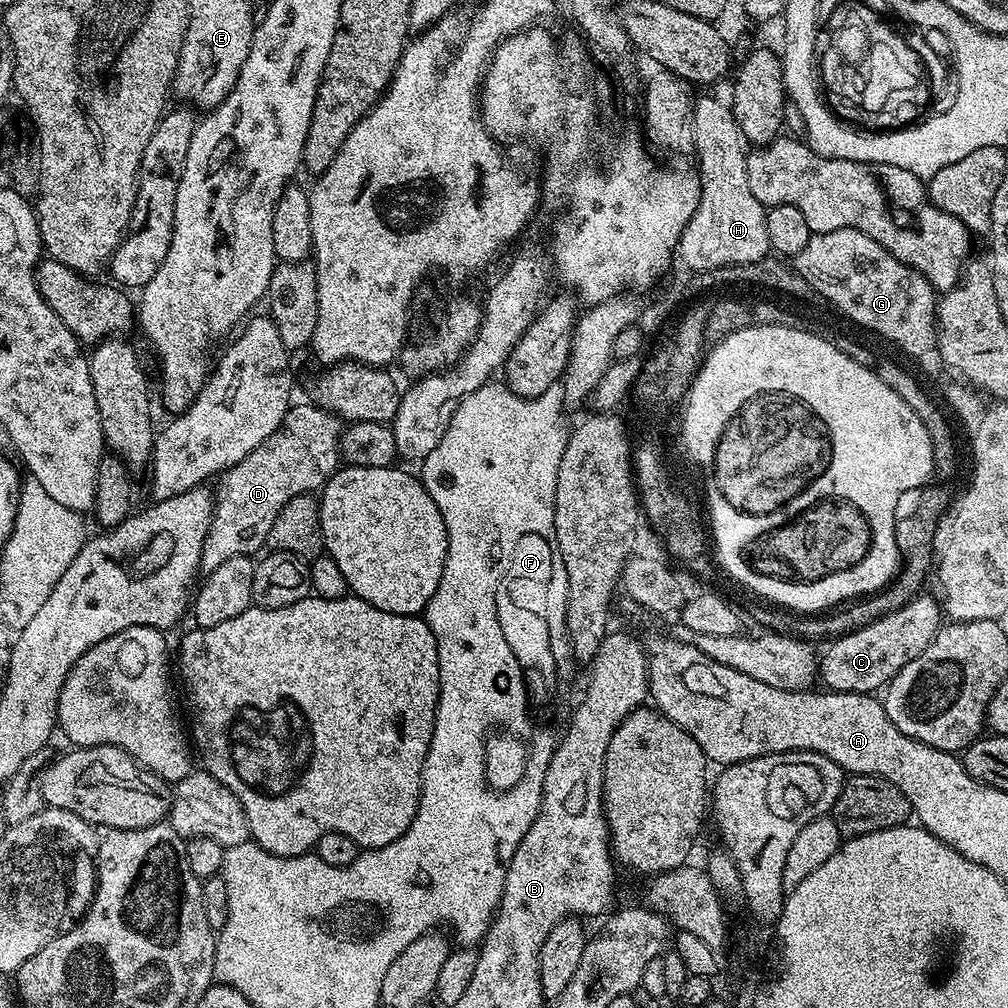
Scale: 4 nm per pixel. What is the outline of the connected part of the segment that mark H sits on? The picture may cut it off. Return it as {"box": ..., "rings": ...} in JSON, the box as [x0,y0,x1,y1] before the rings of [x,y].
{"box":[678,96,770,273],"rings":[[[704,96],[695,101],[692,105],[692,147],[694,149],[694,160],[700,163],[700,172],[698,171],[698,179],[700,181],[700,201],[694,210],[694,214],[690,218],[690,222],[684,227],[684,233],[680,236],[678,245],[678,260],[681,260],[688,268],[693,268],[693,273],[705,273],[718,270],[722,267],[732,267],[735,264],[756,263],[760,259],[767,257],[770,252],[770,238],[766,234],[766,208],[765,205],[758,202],[758,198],[754,198],[754,194],[750,194],[750,182],[746,174],[746,144],[740,135],[740,129],[736,127],[736,120],[732,117],[732,109],[727,103],[724,104],[720,100],[715,100],[712,96]]]}

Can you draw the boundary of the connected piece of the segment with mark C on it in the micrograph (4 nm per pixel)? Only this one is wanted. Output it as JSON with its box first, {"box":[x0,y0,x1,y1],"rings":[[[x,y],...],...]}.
{"box":[818,594,942,694],"rings":[[[921,594],[919,596],[915,596],[912,601],[909,602],[906,606],[902,606],[902,610],[894,610],[894,614],[886,614],[883,616],[881,620],[875,620],[874,622],[870,622],[870,626],[862,626],[862,630],[852,631],[850,635],[844,635],[833,639],[829,644],[831,644],[828,650],[821,656],[818,660],[818,674],[820,680],[823,680],[825,684],[823,684],[829,691],[836,692],[863,692],[865,694],[873,693],[877,691],[876,688],[885,687],[893,677],[900,672],[902,666],[908,665],[910,662],[914,660],[914,658],[918,657],[922,654],[923,650],[926,650],[926,647],[929,646],[930,642],[936,636],[937,632],[940,631],[942,627],[942,609],[940,606],[939,599],[935,595],[927,596],[927,594]]]}

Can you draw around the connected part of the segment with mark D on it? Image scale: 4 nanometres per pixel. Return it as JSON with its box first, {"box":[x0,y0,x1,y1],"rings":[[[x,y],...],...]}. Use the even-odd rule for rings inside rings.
{"box":[200,402,342,573],"rings":[[[311,402],[293,403],[280,428],[274,430],[262,446],[250,450],[242,462],[219,477],[220,485],[214,488],[210,530],[206,534],[200,559],[205,573],[222,566],[226,558],[259,553],[259,548],[263,549],[268,543],[270,526],[274,526],[278,510],[282,510],[290,498],[323,489],[328,477],[338,471],[342,460],[338,443],[341,431],[342,421],[334,413]]]}

